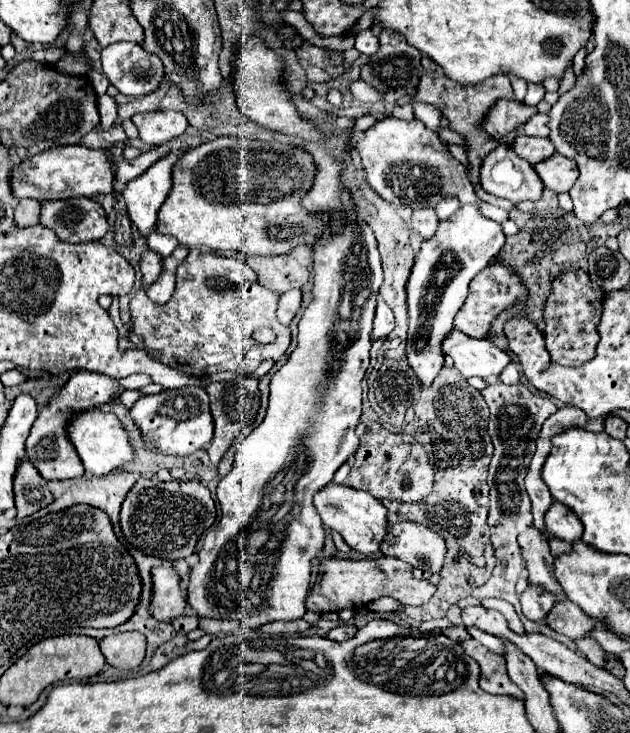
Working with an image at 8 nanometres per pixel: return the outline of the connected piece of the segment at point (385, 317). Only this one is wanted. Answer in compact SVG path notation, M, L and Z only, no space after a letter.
M381 300L377 304L377 314L375 314L375 324L373 324L373 338L383 338L395 328L395 316L391 308Z

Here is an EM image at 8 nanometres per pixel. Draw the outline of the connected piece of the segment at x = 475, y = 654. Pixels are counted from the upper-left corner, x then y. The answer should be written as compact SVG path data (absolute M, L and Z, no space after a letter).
M465 640L461 642L465 652L469 652L471 658L475 658L481 666L481 678L479 684L489 694L507 694L513 698L523 698L523 692L509 680L505 660L499 654L489 652L483 644L477 640Z

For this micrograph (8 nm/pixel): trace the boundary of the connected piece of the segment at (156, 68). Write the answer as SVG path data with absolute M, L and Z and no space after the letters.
M115 42L101 50L103 72L125 96L145 96L163 80L163 64L133 42Z

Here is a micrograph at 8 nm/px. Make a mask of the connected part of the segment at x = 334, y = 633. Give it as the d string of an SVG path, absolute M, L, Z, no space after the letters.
M341 624L341 626L335 626L327 632L327 638L329 640L335 640L335 642L345 642L349 638L353 638L357 632L357 628L353 624Z

